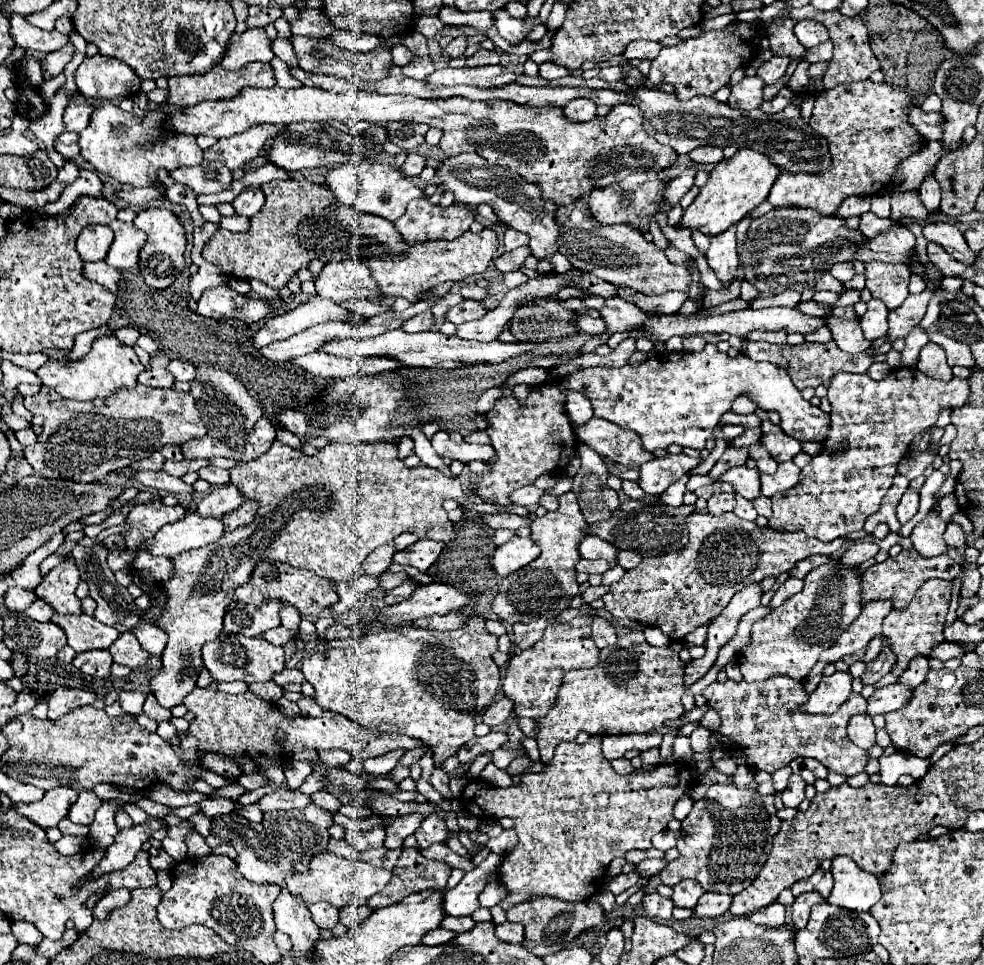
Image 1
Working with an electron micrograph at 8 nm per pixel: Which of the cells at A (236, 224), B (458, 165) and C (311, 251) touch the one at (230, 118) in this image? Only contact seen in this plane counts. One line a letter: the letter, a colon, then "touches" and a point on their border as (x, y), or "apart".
A: apart
B: touches (508, 170)
C: apart

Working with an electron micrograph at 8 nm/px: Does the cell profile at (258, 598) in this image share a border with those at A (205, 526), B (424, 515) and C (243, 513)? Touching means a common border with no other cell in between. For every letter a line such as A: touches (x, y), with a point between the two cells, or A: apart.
A: apart
B: touches (283, 562)
C: apart

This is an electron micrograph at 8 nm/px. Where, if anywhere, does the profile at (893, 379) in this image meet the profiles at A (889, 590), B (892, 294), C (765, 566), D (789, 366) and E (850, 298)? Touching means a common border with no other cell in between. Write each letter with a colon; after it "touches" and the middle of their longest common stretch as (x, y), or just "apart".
A: apart
B: apart
C: touches (804, 533)
D: touches (846, 372)
E: apart

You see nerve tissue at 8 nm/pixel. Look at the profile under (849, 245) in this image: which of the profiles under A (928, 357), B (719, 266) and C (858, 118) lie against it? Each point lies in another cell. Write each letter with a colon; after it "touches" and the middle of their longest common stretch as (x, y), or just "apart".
A: apart
B: touches (737, 254)
C: touches (816, 211)

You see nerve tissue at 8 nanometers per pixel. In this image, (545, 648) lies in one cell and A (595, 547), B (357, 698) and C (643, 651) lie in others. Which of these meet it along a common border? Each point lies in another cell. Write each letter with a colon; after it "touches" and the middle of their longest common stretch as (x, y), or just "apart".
A: apart
B: touches (501, 677)
C: touches (561, 683)

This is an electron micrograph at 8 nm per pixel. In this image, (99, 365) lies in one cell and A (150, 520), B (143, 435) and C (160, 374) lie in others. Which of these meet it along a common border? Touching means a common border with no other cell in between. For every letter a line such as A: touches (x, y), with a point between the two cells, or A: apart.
A: apart
B: touches (89, 399)
C: touches (138, 375)

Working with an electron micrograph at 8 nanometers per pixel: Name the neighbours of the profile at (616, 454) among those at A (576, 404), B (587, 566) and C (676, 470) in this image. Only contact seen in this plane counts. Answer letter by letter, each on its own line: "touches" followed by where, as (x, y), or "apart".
A: touches (584, 424)
B: apart
C: touches (645, 461)

